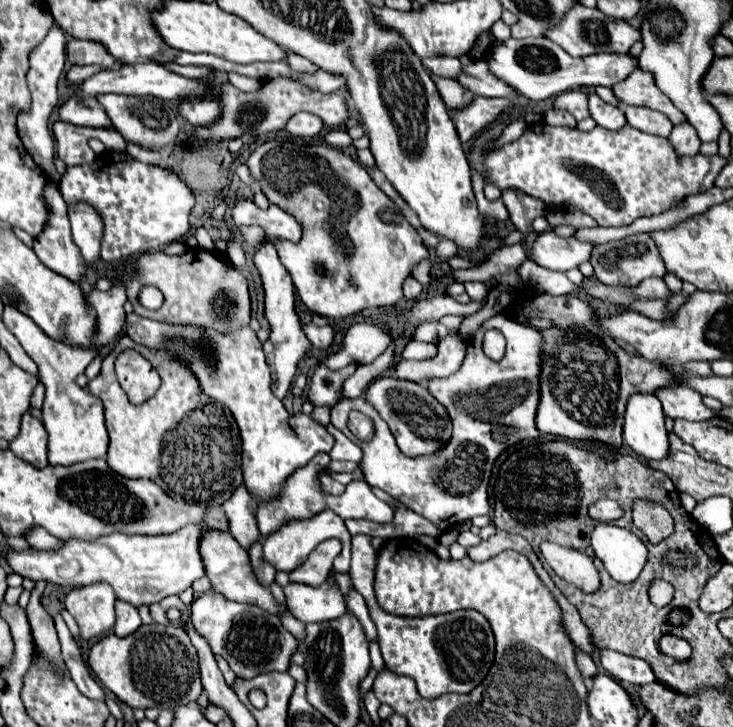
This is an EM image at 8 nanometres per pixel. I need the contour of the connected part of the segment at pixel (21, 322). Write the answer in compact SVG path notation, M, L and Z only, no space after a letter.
M5 306L3 312L3 324L5 328L21 342L25 352L33 358L33 362L39 368L41 382L47 388L45 404L43 404L43 424L49 432L49 464L51 466L73 466L83 460L103 458L107 454L109 436L103 422L103 404L91 396L85 388L79 388L75 384L75 376L79 376L87 364L101 352L107 354L109 348L103 350L83 350L77 346L67 346L59 340L53 340L47 336L29 316L17 312L13 306Z

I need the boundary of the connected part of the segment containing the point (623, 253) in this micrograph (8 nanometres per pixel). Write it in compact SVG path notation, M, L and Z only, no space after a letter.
M635 234L627 236L623 240L597 244L591 256L591 264L595 268L595 276L609 286L637 286L645 278L663 278L665 276L665 262L657 252L657 246L653 240L649 240L649 234Z

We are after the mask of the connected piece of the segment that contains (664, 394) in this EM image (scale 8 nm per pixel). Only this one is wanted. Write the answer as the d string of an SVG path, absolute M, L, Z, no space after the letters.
M667 386L667 388L659 388L655 394L667 416L675 418L683 418L683 420L709 420L715 416L713 410L709 410L703 402L701 402L701 394L691 390L691 388L683 388L683 386Z

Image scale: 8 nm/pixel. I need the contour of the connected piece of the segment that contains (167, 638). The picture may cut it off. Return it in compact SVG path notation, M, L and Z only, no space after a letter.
M141 626L133 636L101 638L89 652L89 666L99 682L129 708L177 708L197 700L201 694L199 656L181 626Z

